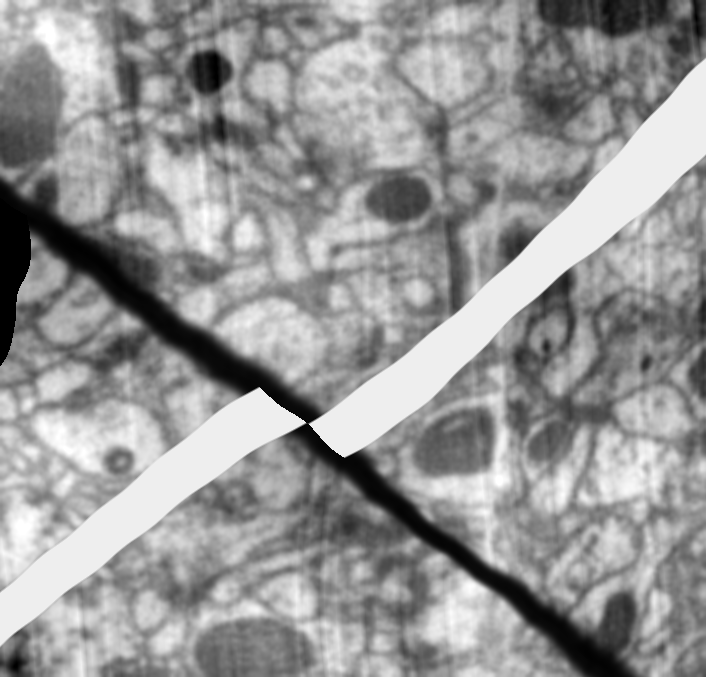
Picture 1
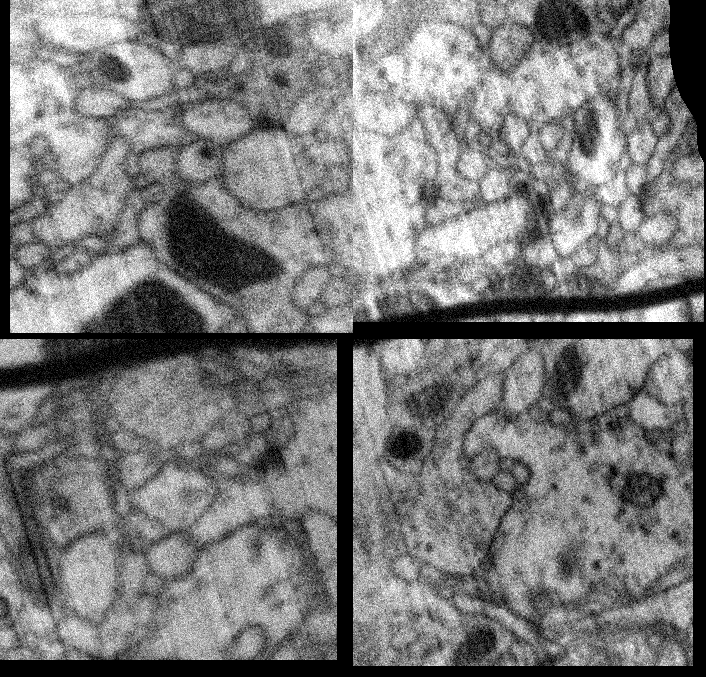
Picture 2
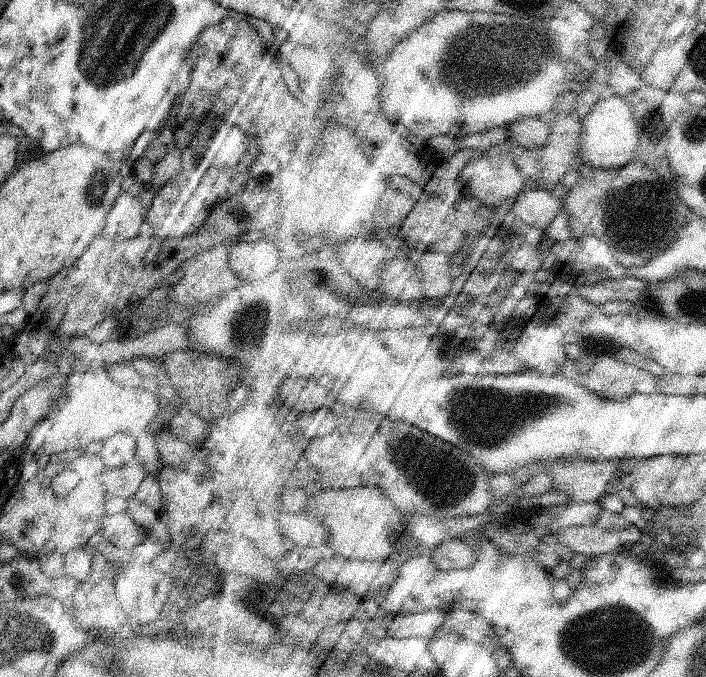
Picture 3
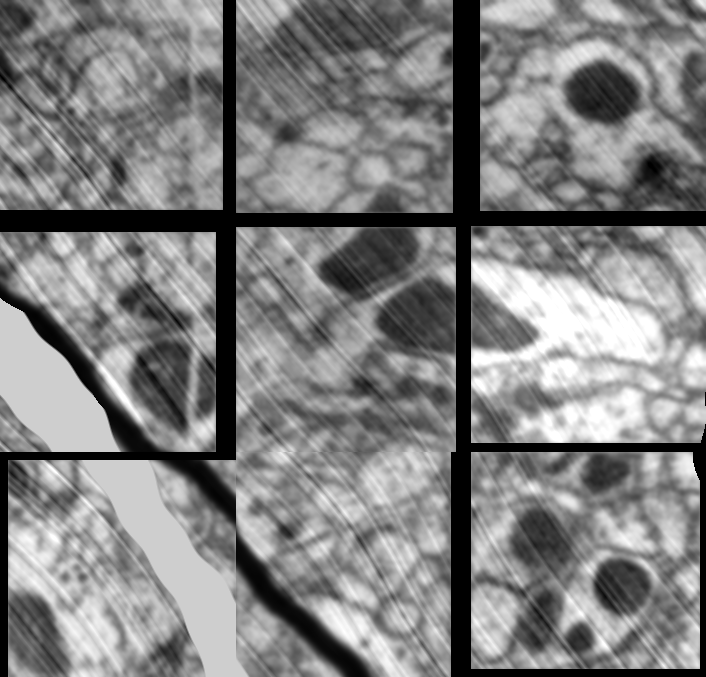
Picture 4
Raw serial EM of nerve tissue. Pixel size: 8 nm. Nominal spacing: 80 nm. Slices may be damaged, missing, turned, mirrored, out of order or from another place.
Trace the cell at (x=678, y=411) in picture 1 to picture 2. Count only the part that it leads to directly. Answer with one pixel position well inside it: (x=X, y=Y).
(x=524, y=384)

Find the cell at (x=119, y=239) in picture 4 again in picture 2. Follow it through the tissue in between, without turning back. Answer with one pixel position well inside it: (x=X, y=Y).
(x=440, y=132)

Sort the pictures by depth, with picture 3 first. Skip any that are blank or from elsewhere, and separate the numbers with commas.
3, 4, 2, 1

